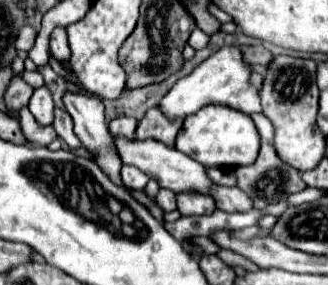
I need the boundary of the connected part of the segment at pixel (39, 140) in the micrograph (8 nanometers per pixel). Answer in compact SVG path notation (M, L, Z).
M27 106L18 112L18 116L22 132L29 142L38 146L48 146L58 137L52 125L37 124Z

